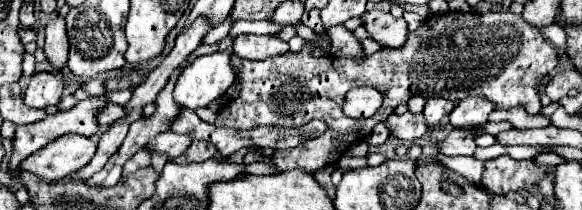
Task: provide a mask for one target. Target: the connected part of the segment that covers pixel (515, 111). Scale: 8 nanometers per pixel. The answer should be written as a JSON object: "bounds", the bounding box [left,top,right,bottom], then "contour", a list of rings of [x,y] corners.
{"bounds":[489,108,549,128],"contour":[[[511,108],[511,110],[493,110],[489,114],[489,120],[491,122],[511,122],[515,128],[545,128],[549,126],[549,118],[543,116],[543,114],[537,114],[537,116],[531,116],[527,114],[523,108]]]}

